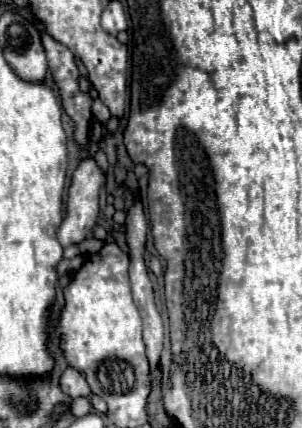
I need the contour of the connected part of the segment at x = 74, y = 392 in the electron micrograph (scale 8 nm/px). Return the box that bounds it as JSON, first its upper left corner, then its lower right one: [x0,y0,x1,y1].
[60,367,90,397]

